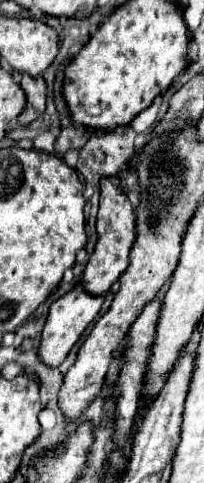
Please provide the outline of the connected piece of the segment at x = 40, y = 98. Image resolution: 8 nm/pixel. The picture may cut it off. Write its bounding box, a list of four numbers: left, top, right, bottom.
[19,74,47,126]

